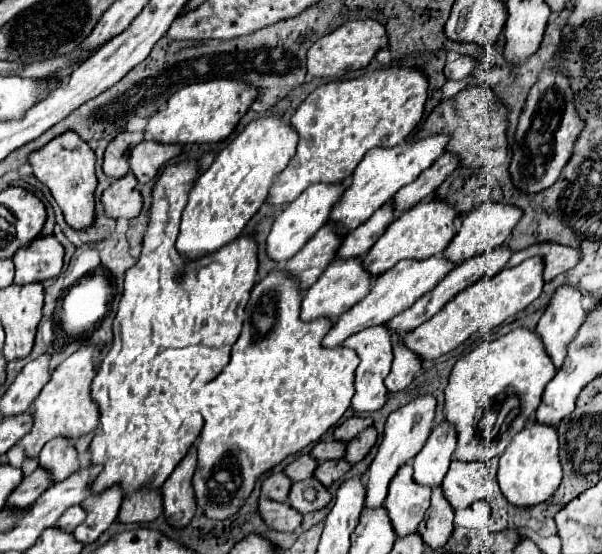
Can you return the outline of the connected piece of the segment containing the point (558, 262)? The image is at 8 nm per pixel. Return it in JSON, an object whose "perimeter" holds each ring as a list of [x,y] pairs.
{"perimeter":[[[545,242],[545,244],[531,244],[525,250],[519,250],[507,264],[507,268],[521,264],[523,260],[531,256],[543,256],[545,260],[545,282],[553,280],[555,276],[575,268],[581,260],[581,250],[573,246],[563,246],[557,242]]]}

